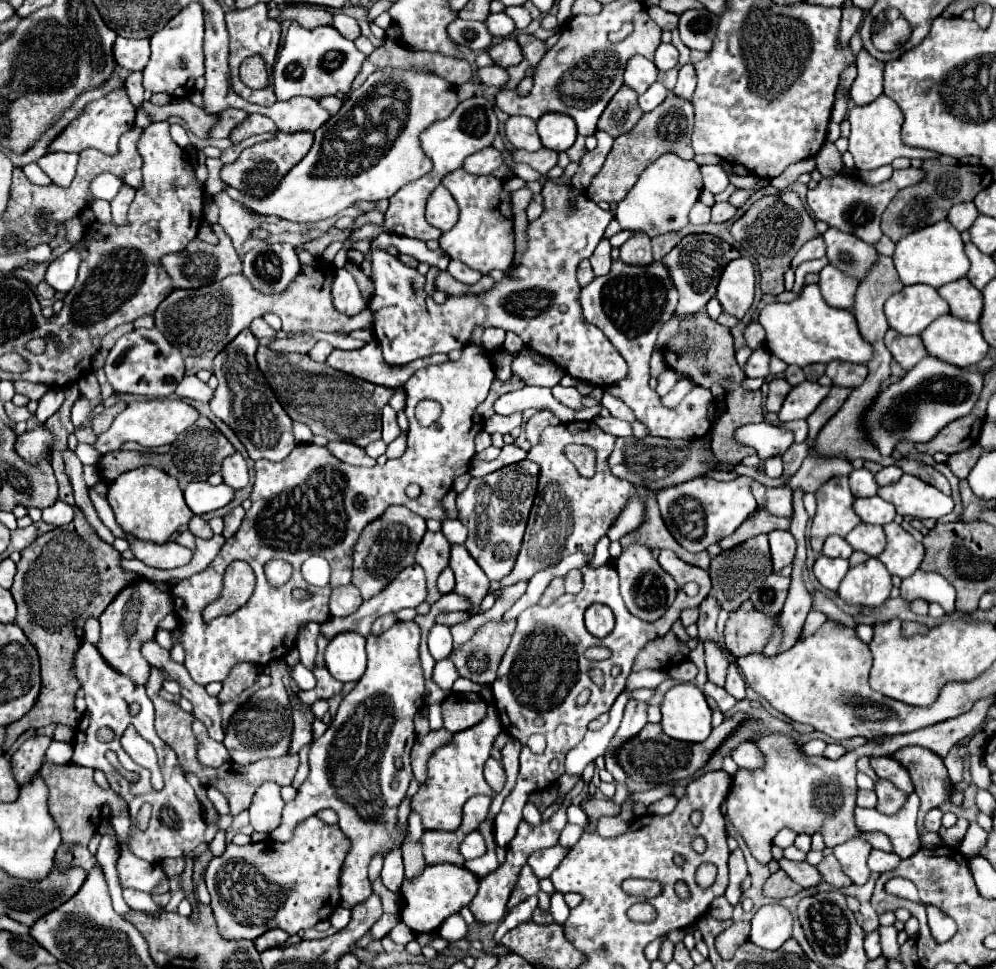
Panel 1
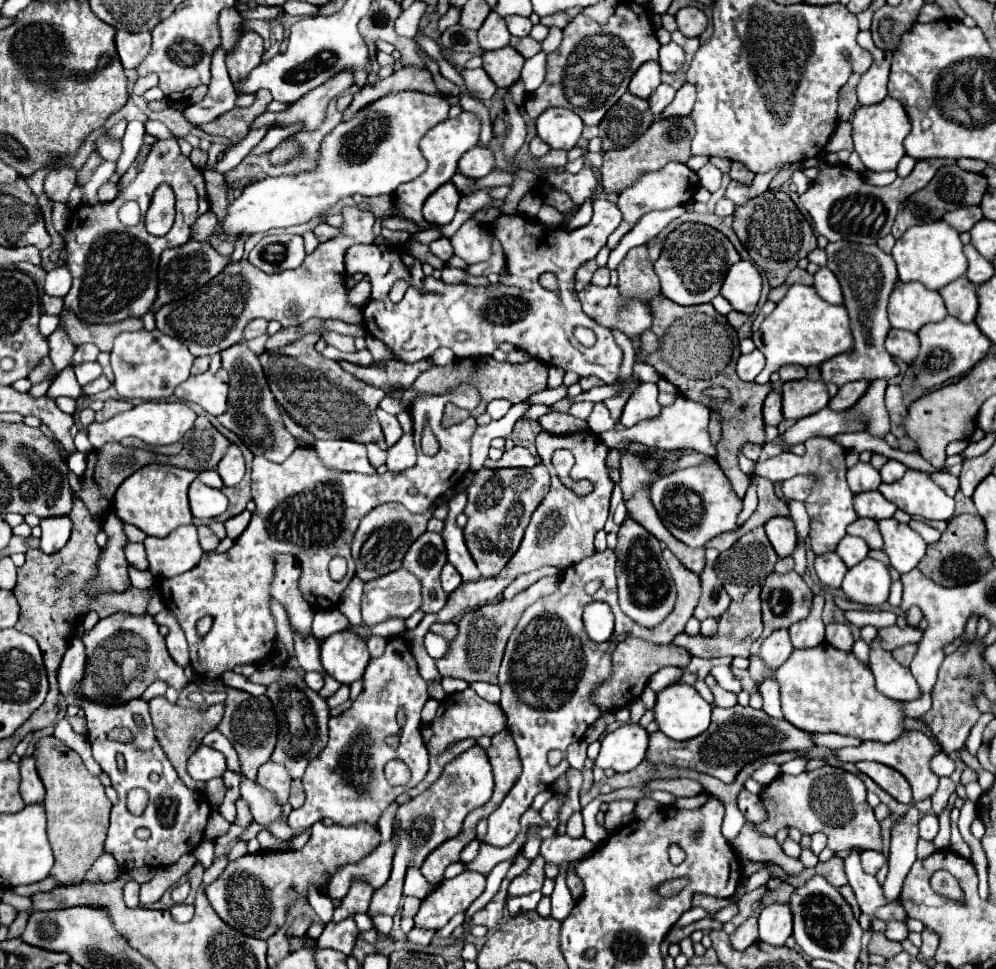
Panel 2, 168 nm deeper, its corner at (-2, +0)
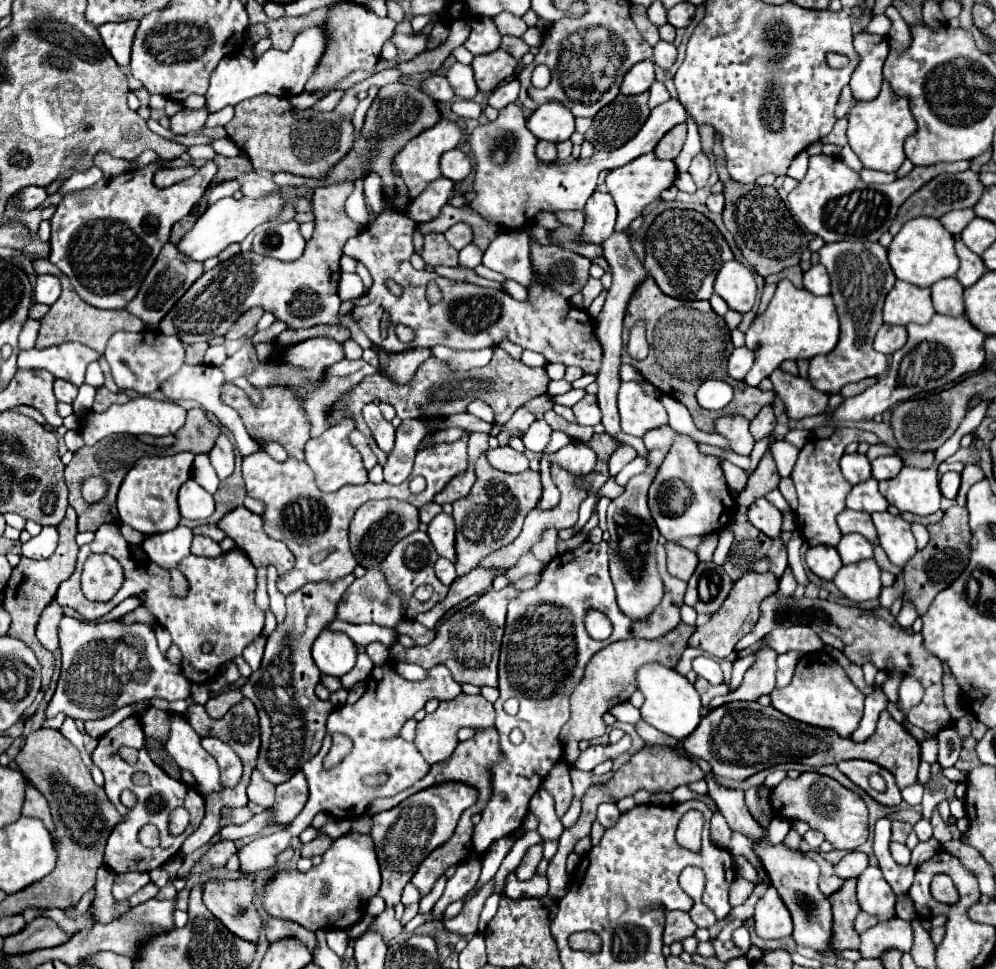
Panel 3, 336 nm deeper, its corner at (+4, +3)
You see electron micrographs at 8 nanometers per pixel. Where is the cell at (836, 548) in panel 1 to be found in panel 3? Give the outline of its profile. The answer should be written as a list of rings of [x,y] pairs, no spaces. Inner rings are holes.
[[[849,533],[849,535],[841,537],[837,551],[839,551],[843,563],[849,565],[849,563],[857,563],[863,559],[871,559],[873,557],[873,543],[869,543],[859,533]]]

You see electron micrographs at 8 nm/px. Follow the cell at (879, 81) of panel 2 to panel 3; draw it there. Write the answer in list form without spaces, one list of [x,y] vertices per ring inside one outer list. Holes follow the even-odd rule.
[[[861,31],[859,35],[855,35],[853,45],[861,61],[853,71],[849,85],[857,101],[871,101],[881,91],[881,83],[883,83],[881,69],[889,53],[889,43],[881,35],[869,35]]]

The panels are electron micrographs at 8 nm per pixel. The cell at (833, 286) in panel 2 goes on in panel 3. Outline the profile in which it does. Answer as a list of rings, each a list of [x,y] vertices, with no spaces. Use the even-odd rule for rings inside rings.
[[[821,263],[813,265],[805,275],[803,275],[803,287],[807,291],[811,291],[813,295],[829,295],[831,287],[829,287],[829,275],[825,271],[825,267]]]

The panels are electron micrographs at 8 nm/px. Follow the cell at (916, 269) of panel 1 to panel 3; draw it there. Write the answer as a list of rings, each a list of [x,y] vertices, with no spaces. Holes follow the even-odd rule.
[[[913,219],[901,227],[889,245],[889,263],[897,279],[917,287],[931,287],[939,279],[955,277],[959,259],[953,249],[953,235],[941,227],[939,219]]]

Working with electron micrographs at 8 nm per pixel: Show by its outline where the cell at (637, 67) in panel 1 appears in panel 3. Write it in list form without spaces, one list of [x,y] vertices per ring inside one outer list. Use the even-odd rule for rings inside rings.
[[[641,61],[637,67],[631,67],[621,83],[623,95],[637,95],[647,91],[655,81],[655,65],[651,61]]]

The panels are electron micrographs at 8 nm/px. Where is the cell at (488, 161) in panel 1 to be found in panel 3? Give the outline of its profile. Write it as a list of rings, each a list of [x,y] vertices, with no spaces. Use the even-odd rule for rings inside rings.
[[[451,149],[441,157],[441,173],[451,181],[463,181],[471,173],[471,161],[461,149]]]

